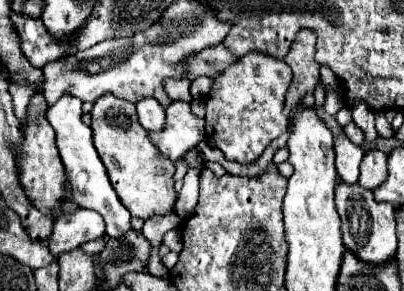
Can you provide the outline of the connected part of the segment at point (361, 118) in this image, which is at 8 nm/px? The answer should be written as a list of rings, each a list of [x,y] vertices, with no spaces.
[[[357,104],[357,108],[351,110],[353,112],[353,122],[363,130],[365,140],[363,146],[375,142],[377,138],[377,130],[375,130],[375,114],[369,112],[369,108],[365,108],[365,104]]]

